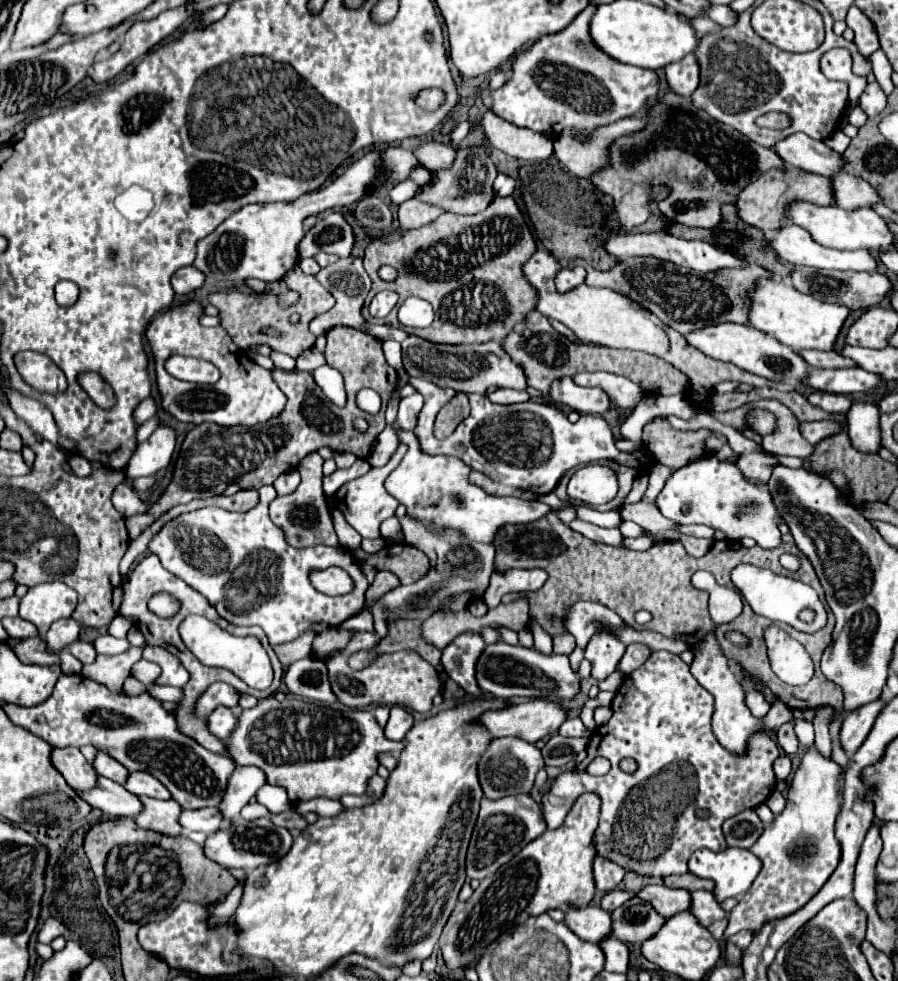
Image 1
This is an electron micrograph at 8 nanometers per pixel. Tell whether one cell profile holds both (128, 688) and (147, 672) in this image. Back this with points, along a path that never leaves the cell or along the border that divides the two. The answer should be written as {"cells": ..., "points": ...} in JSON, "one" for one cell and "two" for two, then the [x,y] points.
{"cells":"two","points":[[131,674],[148,688]]}

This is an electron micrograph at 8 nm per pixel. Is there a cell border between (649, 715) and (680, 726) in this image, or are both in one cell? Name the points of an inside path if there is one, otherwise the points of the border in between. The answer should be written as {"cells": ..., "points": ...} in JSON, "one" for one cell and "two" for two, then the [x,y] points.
{"cells":"one","points":[[653,715]]}

